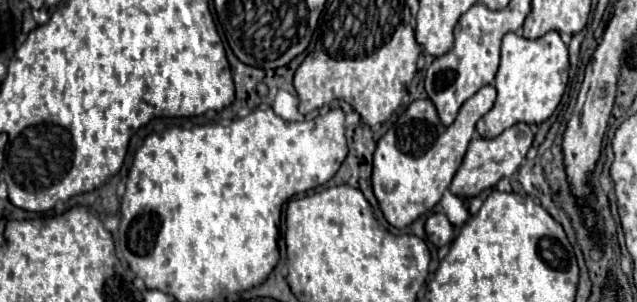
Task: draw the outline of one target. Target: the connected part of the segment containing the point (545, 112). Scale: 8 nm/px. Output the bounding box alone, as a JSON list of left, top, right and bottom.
[476,32,568,138]

